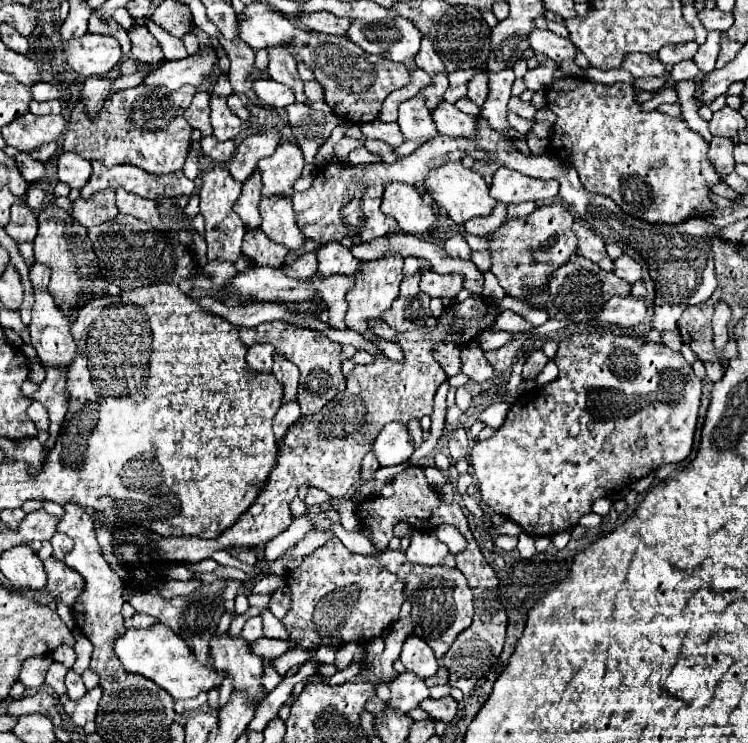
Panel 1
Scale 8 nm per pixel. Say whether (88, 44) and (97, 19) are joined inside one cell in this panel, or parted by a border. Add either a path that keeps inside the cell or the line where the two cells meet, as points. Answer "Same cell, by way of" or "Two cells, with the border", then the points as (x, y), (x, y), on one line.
Two cells, with the border (88, 33), (113, 36), (114, 38), (116, 38), (116, 40), (120, 43), (121, 46), (122, 59)

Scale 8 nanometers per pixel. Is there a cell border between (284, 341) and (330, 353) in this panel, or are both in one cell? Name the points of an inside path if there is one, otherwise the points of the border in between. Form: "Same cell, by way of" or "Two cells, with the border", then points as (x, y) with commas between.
Same cell, by way of (305, 353)

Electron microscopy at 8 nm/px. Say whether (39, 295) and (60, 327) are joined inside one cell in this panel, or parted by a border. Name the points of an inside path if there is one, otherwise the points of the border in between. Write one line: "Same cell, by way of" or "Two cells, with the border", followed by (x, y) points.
Same cell, by way of (48, 311)

